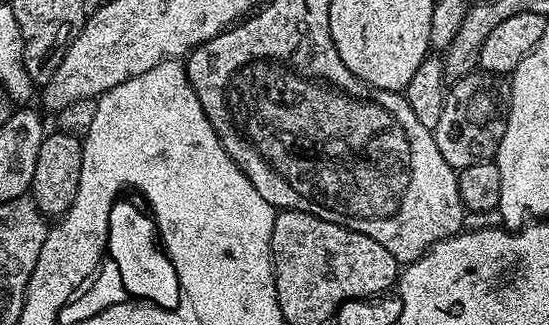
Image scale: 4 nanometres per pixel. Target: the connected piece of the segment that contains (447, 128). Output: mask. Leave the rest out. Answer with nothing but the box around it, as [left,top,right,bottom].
[433,73,510,169]

